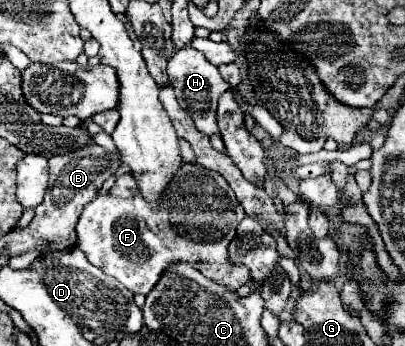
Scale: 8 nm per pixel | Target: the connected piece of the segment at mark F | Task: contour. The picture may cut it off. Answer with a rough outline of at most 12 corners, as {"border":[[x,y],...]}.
{"border":[[183,162],[155,208],[117,176],[77,222],[91,264],[147,296],[189,262],[237,290],[245,216],[223,176]]}

